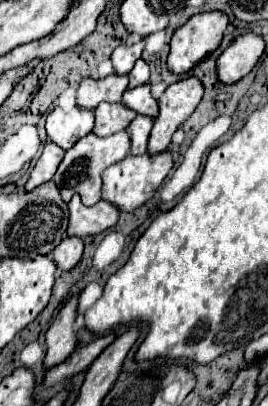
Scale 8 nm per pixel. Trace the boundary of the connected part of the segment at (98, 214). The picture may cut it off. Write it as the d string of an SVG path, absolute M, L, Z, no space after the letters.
M74 195L68 203L68 237L94 237L112 225L116 225L120 211L108 201L98 201L92 207L82 205L80 197Z

